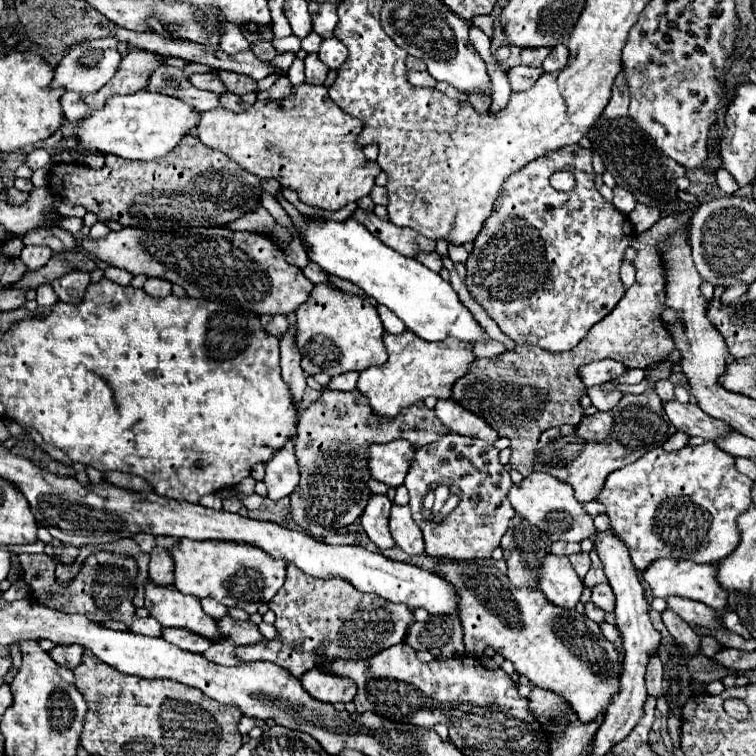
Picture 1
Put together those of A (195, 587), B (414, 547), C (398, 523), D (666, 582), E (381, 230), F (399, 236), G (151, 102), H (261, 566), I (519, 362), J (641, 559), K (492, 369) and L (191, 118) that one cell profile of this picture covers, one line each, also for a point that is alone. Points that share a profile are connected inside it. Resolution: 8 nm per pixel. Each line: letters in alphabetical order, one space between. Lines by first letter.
A H
B C
D
E F
G L
I K
J

